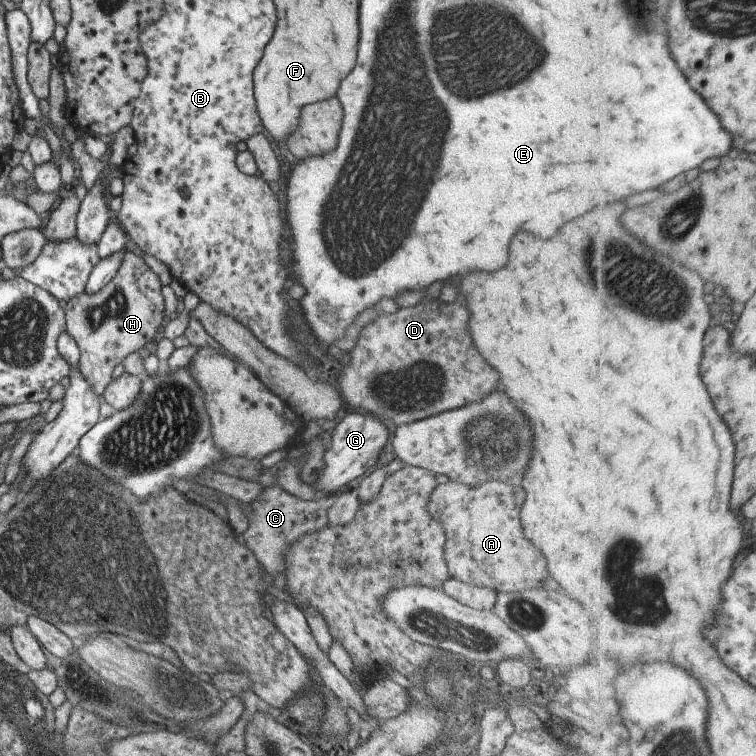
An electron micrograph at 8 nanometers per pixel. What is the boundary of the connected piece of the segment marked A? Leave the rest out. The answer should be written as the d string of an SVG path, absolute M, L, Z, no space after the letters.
M493 479L476 487L450 481L438 485L429 499L429 512L444 526L444 561L451 576L461 582L488 586L498 592L536 588L548 576L544 554L524 536L520 508L524 490Z

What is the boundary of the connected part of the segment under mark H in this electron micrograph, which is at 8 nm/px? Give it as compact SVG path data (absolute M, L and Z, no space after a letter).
M124 249L118 273L107 286L92 295L82 292L64 306L65 330L79 349L79 370L98 396L101 397L112 382L114 368L155 338L158 326L164 320L164 298L161 288L159 277L148 268L143 258Z

